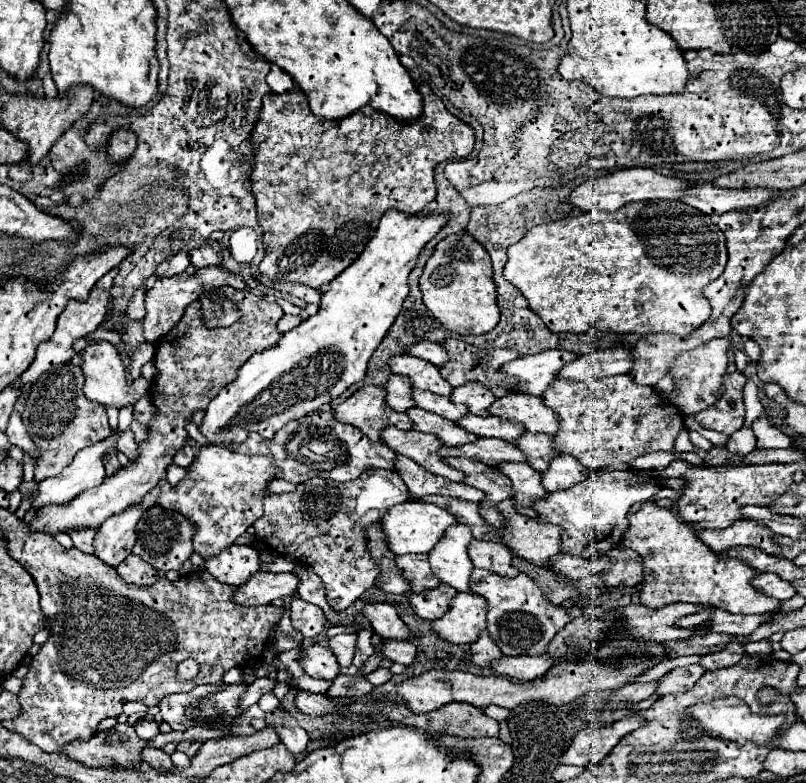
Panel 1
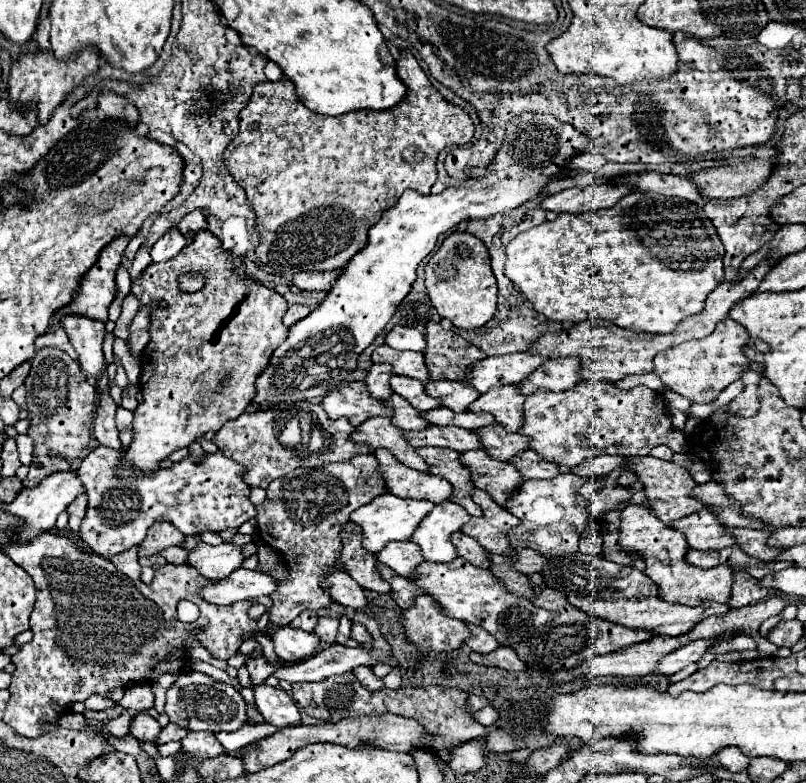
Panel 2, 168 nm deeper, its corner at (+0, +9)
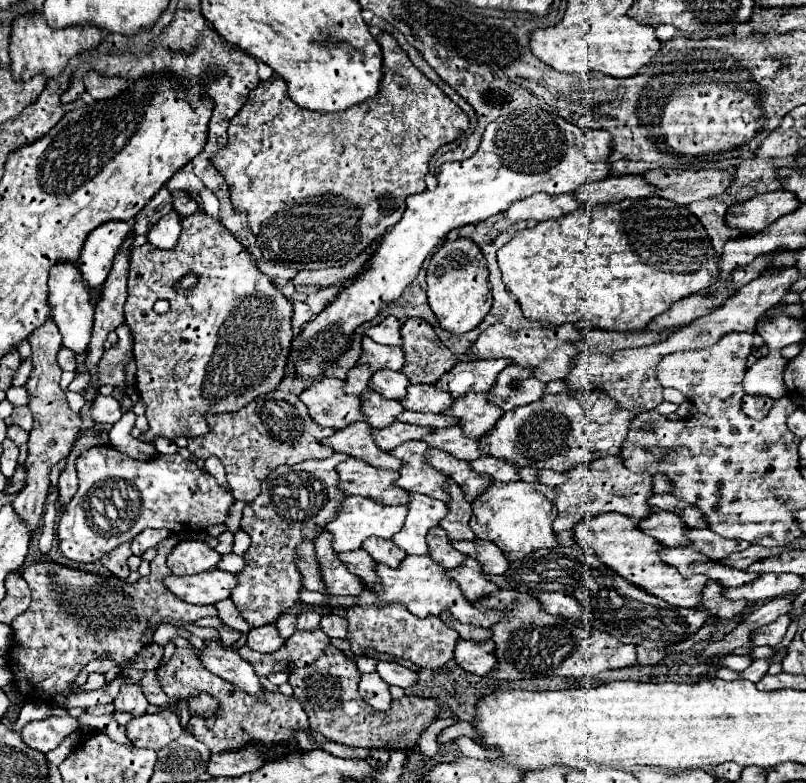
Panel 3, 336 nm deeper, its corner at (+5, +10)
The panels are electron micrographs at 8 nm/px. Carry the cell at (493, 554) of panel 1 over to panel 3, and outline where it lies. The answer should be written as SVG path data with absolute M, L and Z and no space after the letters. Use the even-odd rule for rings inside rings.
M432 527L428 533L428 545L430 545L430 555L440 561L446 569L456 569L464 563L464 553L456 551L448 533L440 527Z

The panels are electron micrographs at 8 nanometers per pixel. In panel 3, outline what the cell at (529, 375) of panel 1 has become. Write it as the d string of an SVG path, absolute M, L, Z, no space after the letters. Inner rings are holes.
M476 359L470 363L458 363L436 385L450 391L454 399L464 397L470 391L490 391L496 383L496 375L512 365L508 359Z

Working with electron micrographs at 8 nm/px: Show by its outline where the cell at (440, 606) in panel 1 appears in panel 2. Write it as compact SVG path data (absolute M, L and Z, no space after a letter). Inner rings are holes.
M377 562L377 572L381 574L381 578L385 580L385 582L389 582L389 586L391 586L391 598L397 602L397 606L399 608L409 608L409 606L413 606L413 602L415 602L415 598L419 596L419 594L423 594L417 586L413 586L407 578L403 578L403 576L399 576L399 574L393 574L393 570L389 570L385 564L381 564L381 562Z

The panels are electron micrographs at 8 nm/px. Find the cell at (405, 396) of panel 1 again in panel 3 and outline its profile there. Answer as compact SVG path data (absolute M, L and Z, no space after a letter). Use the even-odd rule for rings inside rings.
M358 365L356 369L350 369L348 377L346 377L344 391L352 393L352 395L362 395L368 389L370 377L372 377L372 373L370 373L370 369L366 365Z

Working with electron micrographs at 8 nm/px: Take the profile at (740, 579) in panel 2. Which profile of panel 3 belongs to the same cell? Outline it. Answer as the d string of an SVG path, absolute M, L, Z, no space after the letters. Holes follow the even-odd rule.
M708 581L700 605L706 607L710 615L728 617L728 619L742 613L744 609L744 601L730 601L724 597L724 587L718 581Z

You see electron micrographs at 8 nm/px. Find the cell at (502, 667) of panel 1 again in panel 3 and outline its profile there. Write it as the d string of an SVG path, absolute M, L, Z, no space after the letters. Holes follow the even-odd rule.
M460 639L454 651L456 663L474 675L488 675L496 669L498 657L494 653L494 641L484 641L476 645L474 641Z

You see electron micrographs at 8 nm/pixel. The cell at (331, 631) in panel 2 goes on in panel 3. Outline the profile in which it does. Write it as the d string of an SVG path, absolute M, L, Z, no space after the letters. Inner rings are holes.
M318 611L300 613L298 615L298 629L300 631L316 631L316 629L320 629L320 621L322 621L322 615Z

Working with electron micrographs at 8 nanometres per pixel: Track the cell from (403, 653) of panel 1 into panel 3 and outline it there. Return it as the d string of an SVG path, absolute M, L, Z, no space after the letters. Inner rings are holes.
M324 615L320 621L320 629L328 635L328 637L340 637L346 639L346 631L348 631L348 621L340 615Z

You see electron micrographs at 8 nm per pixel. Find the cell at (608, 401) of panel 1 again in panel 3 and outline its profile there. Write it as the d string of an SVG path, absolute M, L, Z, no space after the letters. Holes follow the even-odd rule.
M566 391L544 395L532 405L506 411L504 419L496 423L496 429L480 441L488 445L488 455L504 457L512 465L568 471L570 467L588 465L606 455L618 455L628 435L630 419L636 415L632 409L622 409L608 393Z

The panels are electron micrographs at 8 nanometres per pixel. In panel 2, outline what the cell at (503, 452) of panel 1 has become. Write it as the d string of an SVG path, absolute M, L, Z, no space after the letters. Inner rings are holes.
M429 426L425 430L405 432L405 440L411 446L441 446L451 448L455 452L467 452L481 448L475 432L457 428L457 426Z

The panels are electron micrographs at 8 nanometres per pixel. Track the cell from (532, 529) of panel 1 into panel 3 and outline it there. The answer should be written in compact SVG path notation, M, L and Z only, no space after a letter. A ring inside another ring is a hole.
M446 481L444 489L450 493L452 501L448 503L450 513L448 513L448 517L444 517L444 521L440 521L440 527L446 529L450 539L454 539L454 541L474 541L476 535L468 527L470 517L472 517L472 503L468 503L464 499L464 493L462 493L460 485L456 485L456 481L450 481L450 483Z

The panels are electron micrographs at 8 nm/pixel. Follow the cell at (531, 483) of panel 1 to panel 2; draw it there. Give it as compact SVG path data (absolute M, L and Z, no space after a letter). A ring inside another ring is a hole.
M469 450L461 454L459 460L461 464L465 464L465 468L471 470L473 486L493 496L493 502L497 502L499 506L503 506L505 500L523 484L523 478L521 474L517 474L515 466L493 460L483 450Z

